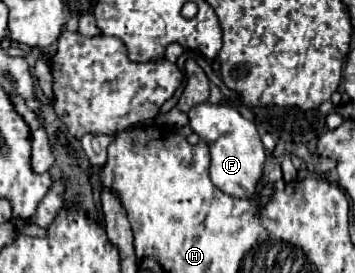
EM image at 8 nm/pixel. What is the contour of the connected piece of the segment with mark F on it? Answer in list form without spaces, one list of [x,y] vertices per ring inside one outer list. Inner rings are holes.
[[[201,103],[189,111],[191,131],[195,131],[211,149],[211,181],[223,193],[241,199],[255,199],[259,181],[263,177],[263,167],[267,161],[265,147],[257,133],[253,121],[245,119],[235,107],[219,103]]]

